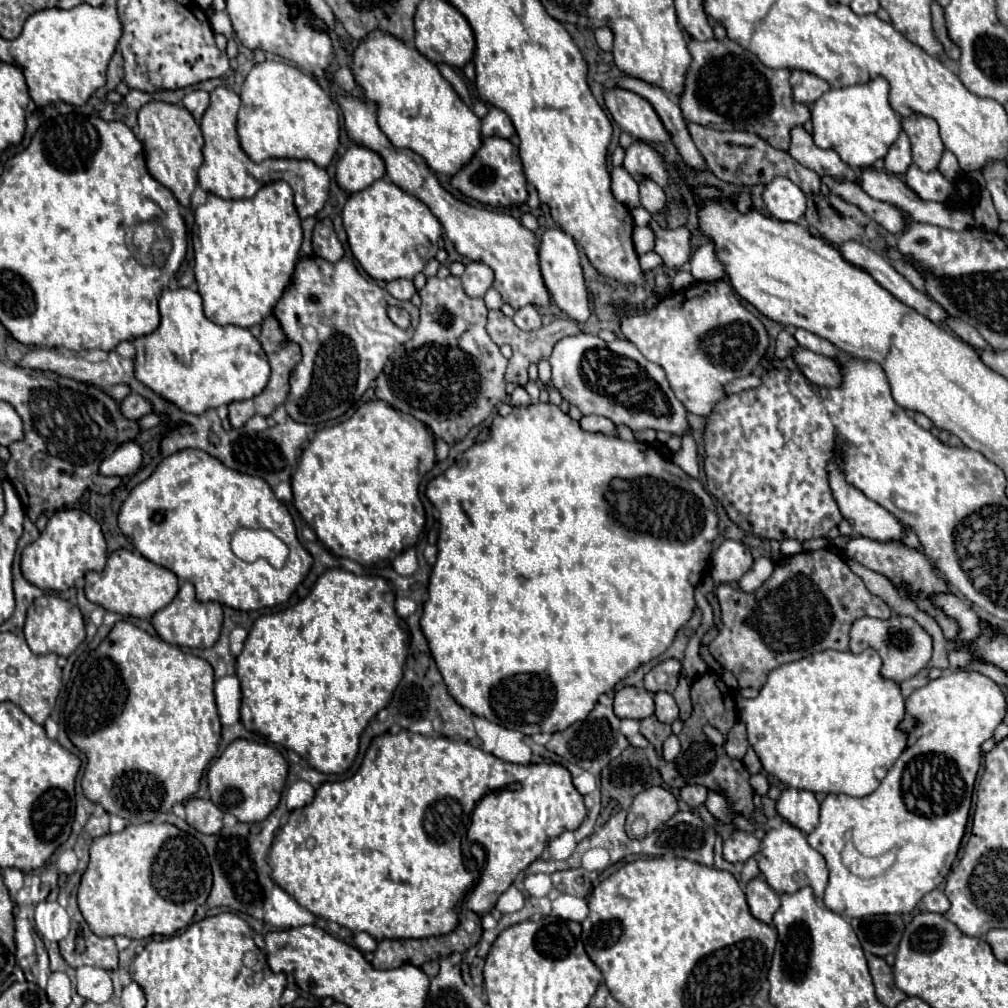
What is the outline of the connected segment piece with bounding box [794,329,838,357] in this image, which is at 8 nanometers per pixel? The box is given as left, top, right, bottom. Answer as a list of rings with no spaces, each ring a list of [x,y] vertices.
[[[794,329],[794,339],[798,341],[800,347],[806,347],[806,349],[820,353],[820,355],[826,355],[826,357],[834,357],[838,353],[836,347],[828,339],[822,339],[806,329]]]

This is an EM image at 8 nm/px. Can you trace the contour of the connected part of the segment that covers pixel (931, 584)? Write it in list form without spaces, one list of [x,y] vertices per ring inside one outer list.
[[[852,537],[848,541],[848,547],[846,547],[846,557],[852,557],[856,559],[858,563],[862,563],[864,567],[888,577],[894,585],[900,585],[900,581],[904,581],[904,585],[908,585],[908,589],[912,589],[912,593],[916,593],[916,603],[920,609],[928,611],[928,615],[932,615],[938,625],[942,627],[944,631],[944,637],[952,641],[952,637],[956,637],[958,633],[958,625],[956,621],[944,617],[944,613],[940,613],[932,603],[930,603],[930,593],[938,593],[938,591],[946,591],[946,585],[936,577],[934,573],[934,565],[932,561],[922,553],[922,551],[914,551],[914,549],[908,549],[904,543],[898,543],[898,541],[888,541],[888,543],[878,543],[874,539],[866,539],[866,537]]]

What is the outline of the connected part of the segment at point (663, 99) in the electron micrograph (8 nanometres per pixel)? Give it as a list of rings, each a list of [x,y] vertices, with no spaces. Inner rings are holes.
[[[624,77],[624,81],[620,83],[620,87],[630,89],[630,91],[634,91],[640,97],[644,97],[644,99],[650,101],[650,105],[654,107],[654,111],[660,115],[662,125],[670,133],[674,147],[678,149],[678,153],[682,155],[684,163],[690,169],[694,169],[696,173],[700,173],[700,171],[706,169],[706,161],[700,155],[700,151],[696,149],[696,145],[694,145],[694,141],[692,141],[692,137],[690,137],[690,133],[686,129],[686,123],[684,123],[684,117],[682,117],[678,101],[672,101],[660,87],[654,87],[650,83],[634,79],[634,77]]]

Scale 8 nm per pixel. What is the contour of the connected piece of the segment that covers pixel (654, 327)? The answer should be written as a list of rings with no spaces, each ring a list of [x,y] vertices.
[[[710,281],[710,283],[694,283],[688,289],[682,289],[668,299],[662,299],[654,309],[646,313],[632,313],[622,317],[622,333],[628,341],[632,341],[640,353],[652,361],[658,363],[670,381],[670,387],[674,389],[678,401],[696,415],[710,415],[716,401],[722,399],[724,385],[732,381],[734,377],[746,377],[750,375],[762,355],[766,355],[768,349],[768,335],[764,325],[756,315],[752,315],[748,309],[740,305],[736,295],[732,293],[732,287],[726,281]]]

